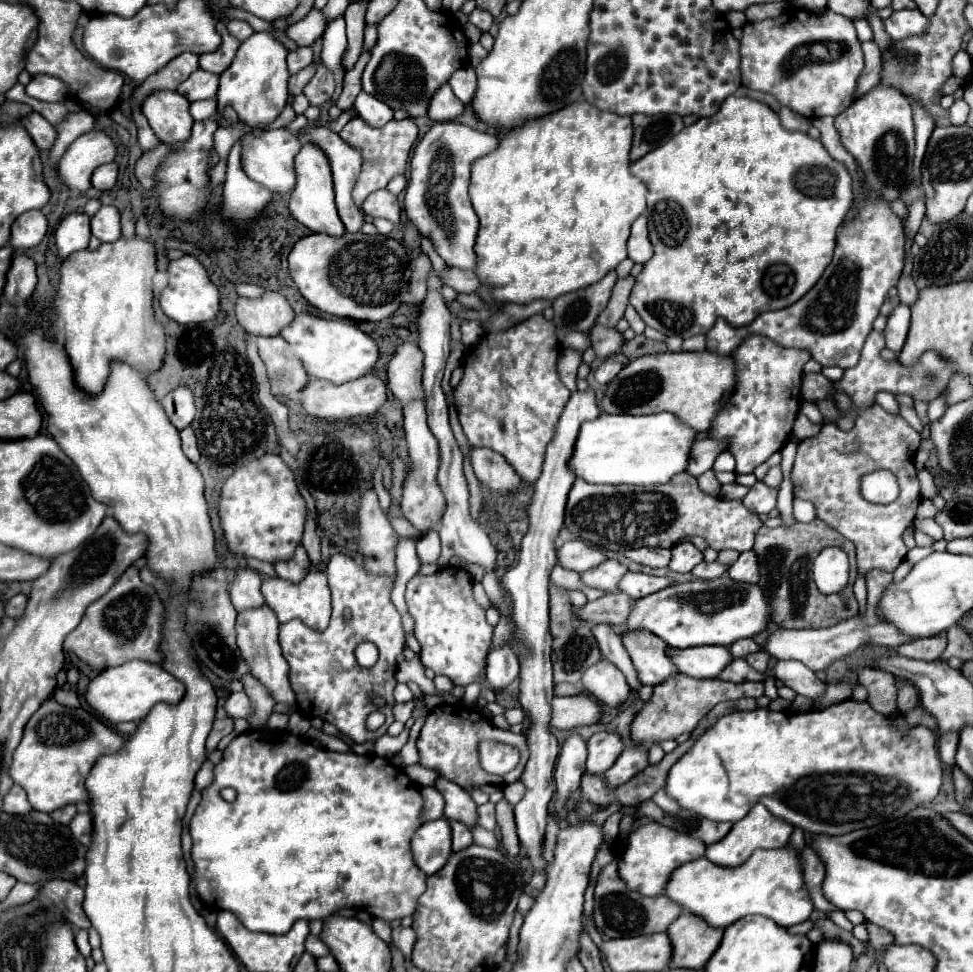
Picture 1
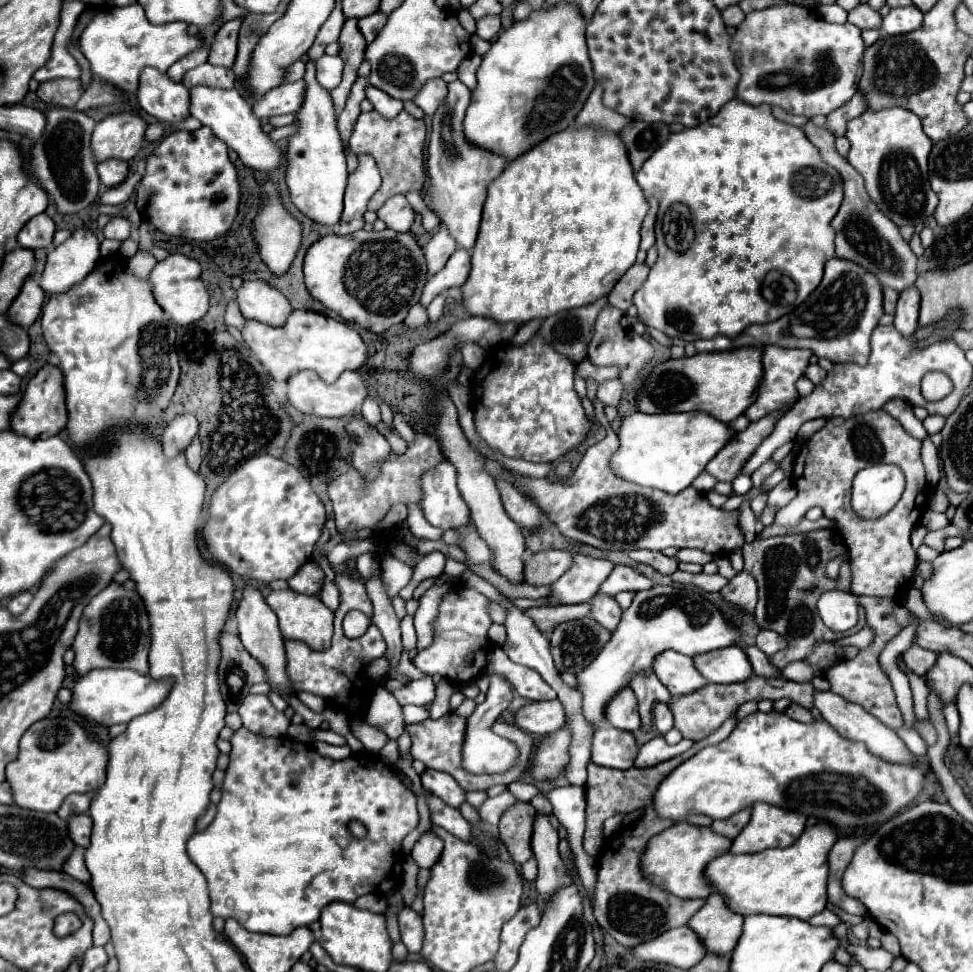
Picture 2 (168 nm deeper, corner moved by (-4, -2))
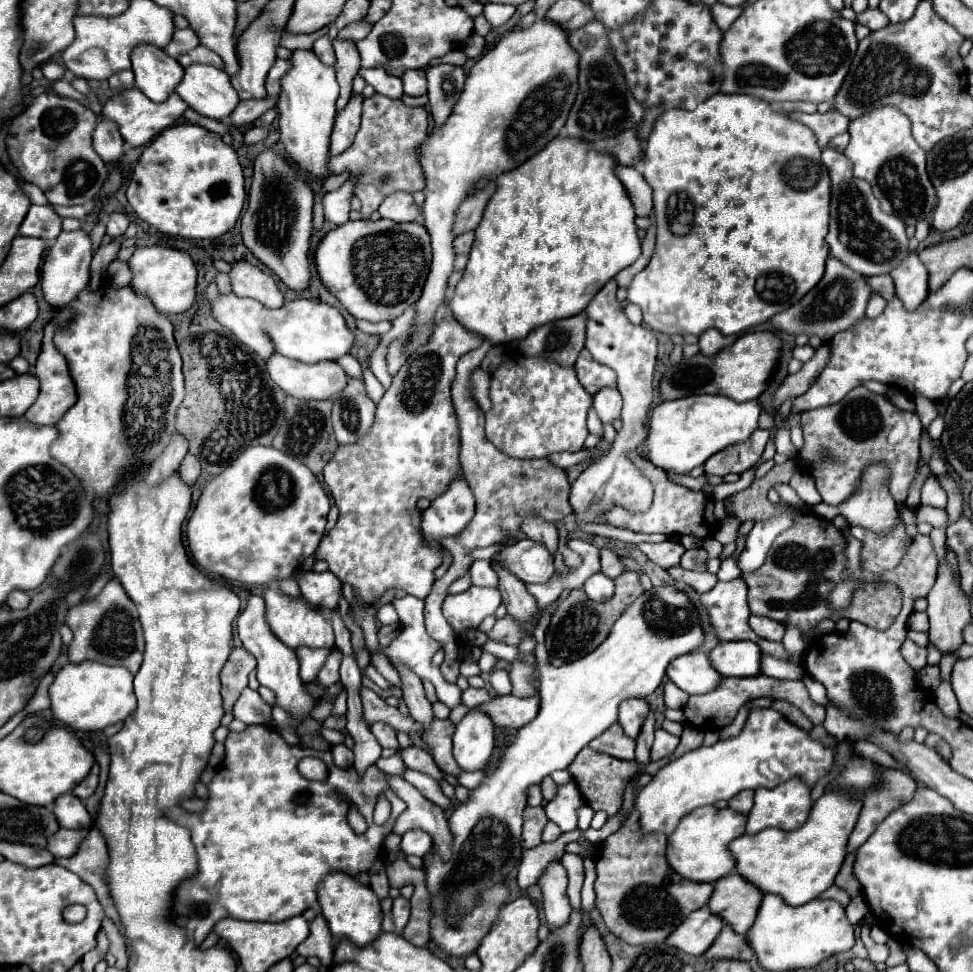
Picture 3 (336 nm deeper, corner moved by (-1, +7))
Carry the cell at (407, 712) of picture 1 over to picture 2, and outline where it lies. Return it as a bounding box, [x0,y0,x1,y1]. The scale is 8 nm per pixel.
[366,688,404,740]

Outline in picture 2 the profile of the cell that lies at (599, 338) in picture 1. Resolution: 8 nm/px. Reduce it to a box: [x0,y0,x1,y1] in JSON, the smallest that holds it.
[588,304,654,390]

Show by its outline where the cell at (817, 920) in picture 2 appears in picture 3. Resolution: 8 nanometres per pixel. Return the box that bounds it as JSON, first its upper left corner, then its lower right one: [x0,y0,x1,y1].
[819,887,849,907]

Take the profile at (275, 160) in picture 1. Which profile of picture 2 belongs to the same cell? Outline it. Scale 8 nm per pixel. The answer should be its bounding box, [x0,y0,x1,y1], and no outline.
[190,86,282,172]

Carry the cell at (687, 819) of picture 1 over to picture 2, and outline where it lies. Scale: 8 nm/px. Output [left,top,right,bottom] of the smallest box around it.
[712,808,750,838]

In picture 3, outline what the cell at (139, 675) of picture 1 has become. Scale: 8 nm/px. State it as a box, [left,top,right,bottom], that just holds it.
[49,661,137,731]

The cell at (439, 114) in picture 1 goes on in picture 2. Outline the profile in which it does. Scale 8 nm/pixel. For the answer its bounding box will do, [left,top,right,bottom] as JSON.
[414,78,448,116]

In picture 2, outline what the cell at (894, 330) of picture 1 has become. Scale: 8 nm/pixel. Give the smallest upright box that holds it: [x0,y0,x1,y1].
[894,284,920,336]

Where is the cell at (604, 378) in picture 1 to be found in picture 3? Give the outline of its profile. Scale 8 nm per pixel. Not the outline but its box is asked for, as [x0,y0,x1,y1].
[593,387,621,423]

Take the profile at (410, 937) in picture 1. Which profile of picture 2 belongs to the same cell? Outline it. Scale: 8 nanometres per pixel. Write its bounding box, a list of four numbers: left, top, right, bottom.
[398,908,424,954]

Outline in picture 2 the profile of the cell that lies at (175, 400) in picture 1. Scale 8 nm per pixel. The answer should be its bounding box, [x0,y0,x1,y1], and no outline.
[162,416,198,458]

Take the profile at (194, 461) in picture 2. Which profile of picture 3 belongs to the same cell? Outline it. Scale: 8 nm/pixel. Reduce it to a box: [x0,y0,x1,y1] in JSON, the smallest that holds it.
[179,453,199,485]

